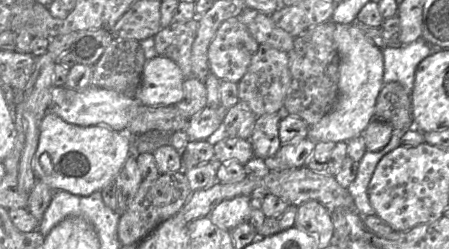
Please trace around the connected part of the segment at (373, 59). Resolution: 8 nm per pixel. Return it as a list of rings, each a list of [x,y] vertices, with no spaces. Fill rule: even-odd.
[[[336,24],[333,39],[339,55],[338,98],[334,108],[318,123],[308,129],[308,138],[318,142],[348,142],[350,139],[362,135],[363,131],[374,118],[377,96],[383,86],[383,57],[382,49],[374,45],[364,32],[354,24]]]

